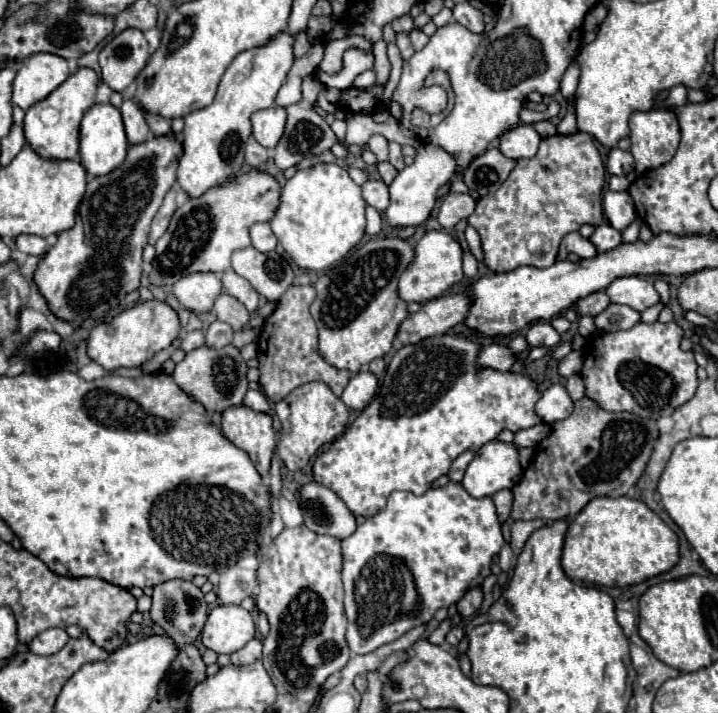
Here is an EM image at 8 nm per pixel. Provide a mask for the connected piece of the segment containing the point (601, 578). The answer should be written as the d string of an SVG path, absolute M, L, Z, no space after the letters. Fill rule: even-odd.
M596 497L566 531L562 569L574 581L628 587L670 571L678 559L678 535L646 503L630 497Z

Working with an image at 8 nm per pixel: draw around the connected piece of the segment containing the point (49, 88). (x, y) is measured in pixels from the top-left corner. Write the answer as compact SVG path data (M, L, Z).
M36 53L26 59L14 79L12 101L24 111L34 103L46 99L58 85L68 79L66 59L50 53Z

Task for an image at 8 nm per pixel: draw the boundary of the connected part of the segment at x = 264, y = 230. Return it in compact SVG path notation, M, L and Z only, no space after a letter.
M254 223L250 227L250 239L252 239L252 247L262 253L268 253L276 247L276 237L268 223Z

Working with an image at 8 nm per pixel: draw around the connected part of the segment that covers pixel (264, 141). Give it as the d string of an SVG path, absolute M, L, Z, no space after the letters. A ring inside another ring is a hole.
M274 105L270 109L256 111L256 113L252 113L250 121L252 121L252 135L254 135L254 139L262 147L272 149L280 141L280 137L282 137L282 129L286 125L286 109Z

